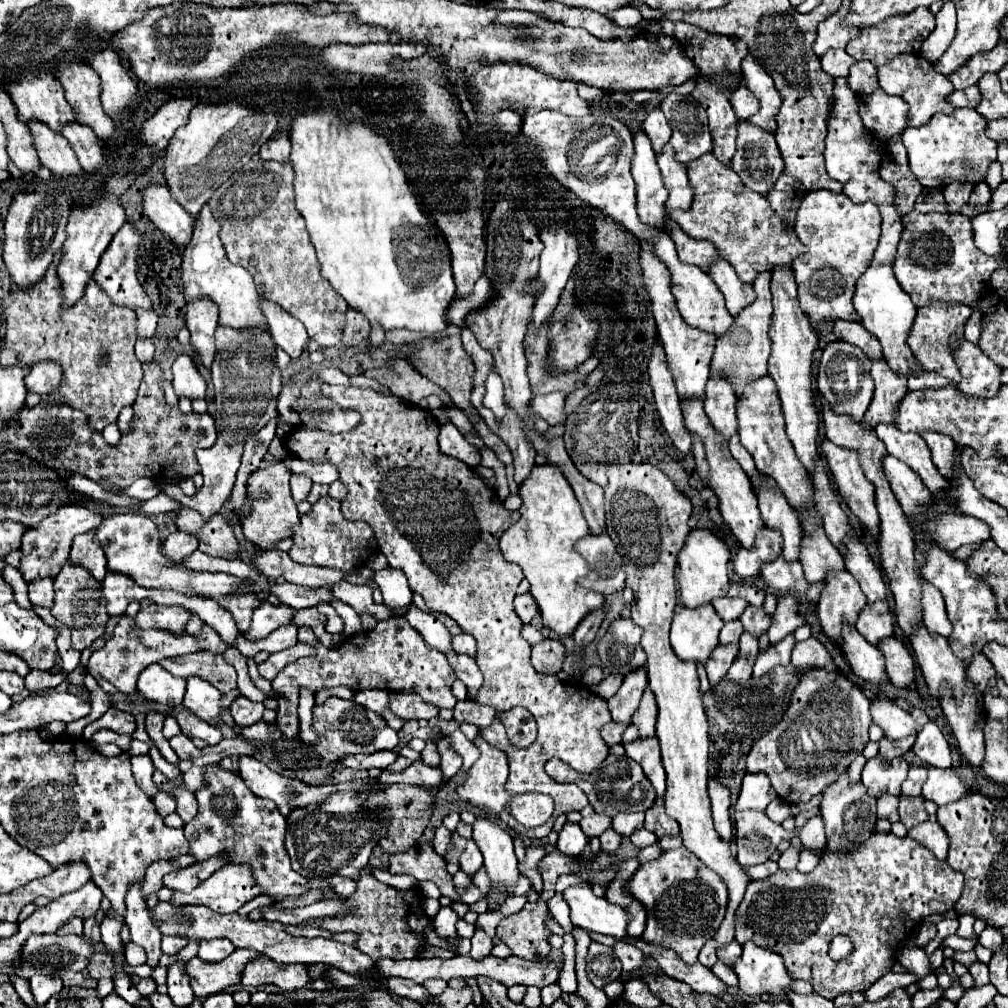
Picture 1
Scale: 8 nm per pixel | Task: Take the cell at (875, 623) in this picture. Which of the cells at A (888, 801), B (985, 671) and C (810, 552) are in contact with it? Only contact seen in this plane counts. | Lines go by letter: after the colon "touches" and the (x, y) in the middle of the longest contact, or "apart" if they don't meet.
A: apart
B: apart
C: apart

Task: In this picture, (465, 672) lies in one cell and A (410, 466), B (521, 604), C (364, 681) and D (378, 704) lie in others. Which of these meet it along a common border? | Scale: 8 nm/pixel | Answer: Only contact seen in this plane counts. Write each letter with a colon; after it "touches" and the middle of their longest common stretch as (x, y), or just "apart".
A: touches (481, 674)
B: apart
C: touches (452, 668)
D: apart

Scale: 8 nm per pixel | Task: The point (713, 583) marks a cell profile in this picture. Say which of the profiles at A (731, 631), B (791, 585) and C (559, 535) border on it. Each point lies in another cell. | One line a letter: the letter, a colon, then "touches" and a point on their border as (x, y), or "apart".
A: apart
B: apart
C: apart

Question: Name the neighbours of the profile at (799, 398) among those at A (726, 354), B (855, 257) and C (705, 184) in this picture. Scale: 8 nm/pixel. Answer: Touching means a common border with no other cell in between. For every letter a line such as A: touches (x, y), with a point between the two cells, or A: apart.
A: touches (770, 323)
B: touches (799, 301)
C: touches (781, 265)

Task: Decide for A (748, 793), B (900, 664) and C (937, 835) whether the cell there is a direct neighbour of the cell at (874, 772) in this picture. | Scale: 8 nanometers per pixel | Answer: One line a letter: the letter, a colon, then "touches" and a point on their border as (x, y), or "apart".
A: apart
B: apart
C: apart

